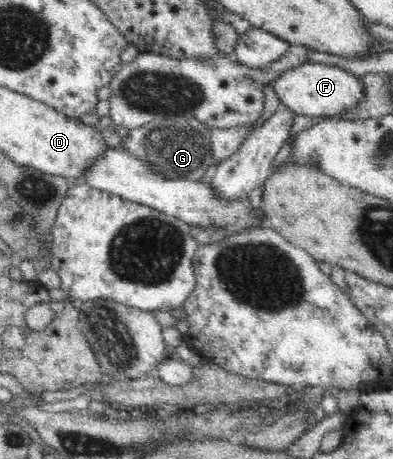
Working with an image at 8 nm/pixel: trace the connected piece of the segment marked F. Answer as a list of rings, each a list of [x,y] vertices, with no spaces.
[[[305,63],[296,68],[291,68],[280,73],[280,76],[273,80],[271,86],[281,102],[281,106],[289,108],[298,116],[321,116],[324,118],[334,117],[338,112],[354,108],[364,96],[364,87],[356,74],[352,74],[337,66],[318,63]]]

